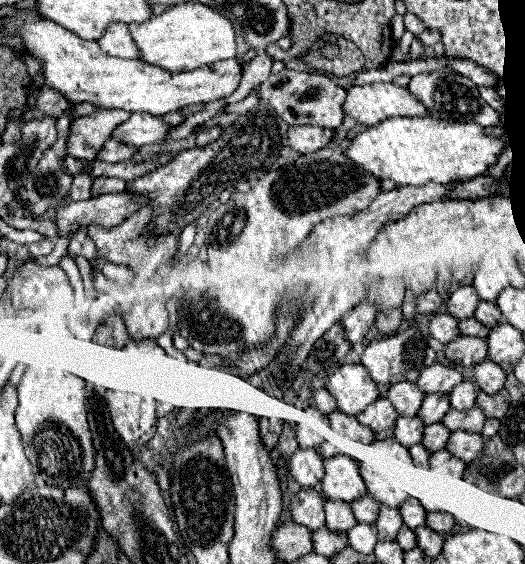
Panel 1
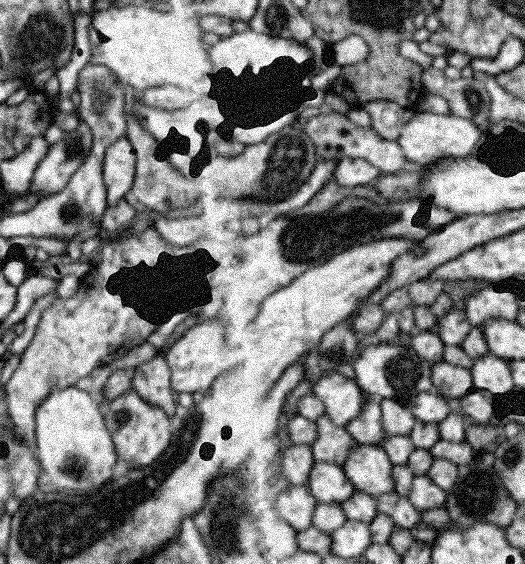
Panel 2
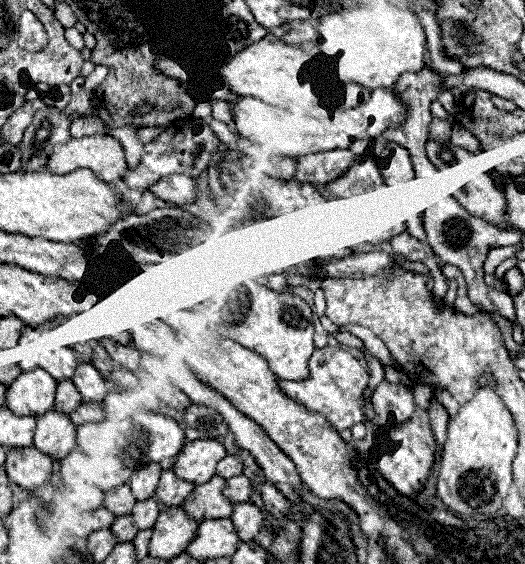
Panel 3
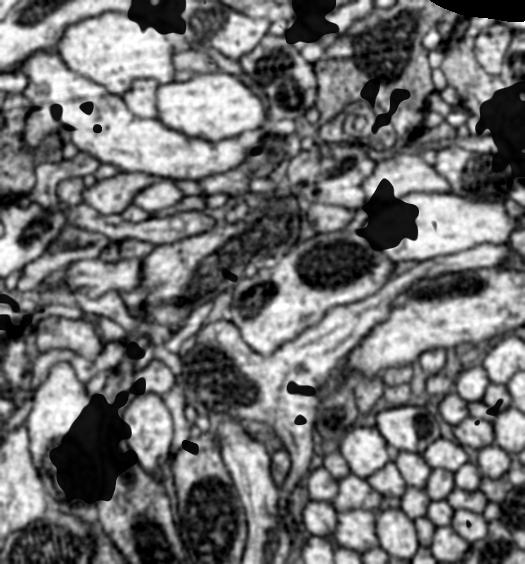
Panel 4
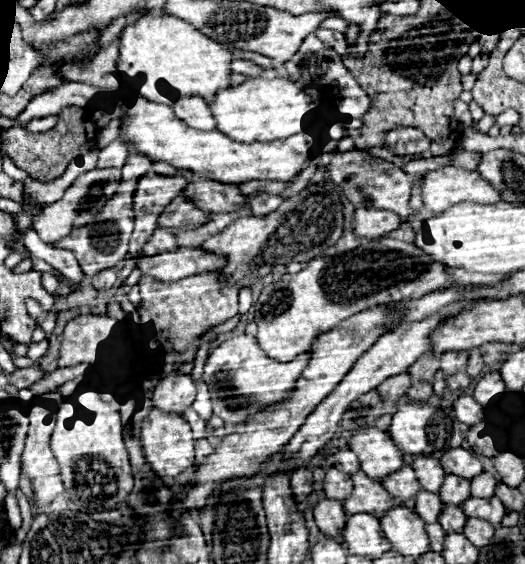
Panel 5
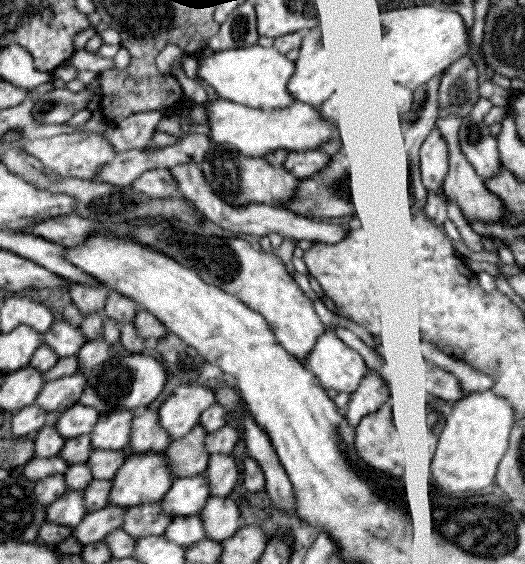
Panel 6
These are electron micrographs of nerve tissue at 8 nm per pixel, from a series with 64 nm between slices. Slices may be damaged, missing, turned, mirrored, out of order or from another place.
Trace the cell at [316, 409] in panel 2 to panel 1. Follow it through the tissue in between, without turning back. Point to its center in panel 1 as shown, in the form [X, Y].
[322, 400]

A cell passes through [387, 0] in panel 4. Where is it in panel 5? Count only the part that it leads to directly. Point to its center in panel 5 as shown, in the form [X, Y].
[401, 1]

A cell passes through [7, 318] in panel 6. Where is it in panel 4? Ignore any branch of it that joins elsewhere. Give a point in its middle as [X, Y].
[510, 354]

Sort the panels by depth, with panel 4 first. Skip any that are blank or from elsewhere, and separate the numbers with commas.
4, 1, 5, 3, 2, 6

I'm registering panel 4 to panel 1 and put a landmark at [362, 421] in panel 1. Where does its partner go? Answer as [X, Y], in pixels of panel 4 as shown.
[367, 482]

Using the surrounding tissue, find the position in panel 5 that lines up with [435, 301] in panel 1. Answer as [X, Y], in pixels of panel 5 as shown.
[466, 387]

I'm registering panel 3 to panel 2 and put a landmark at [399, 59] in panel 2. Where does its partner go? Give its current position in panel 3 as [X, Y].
[113, 79]

